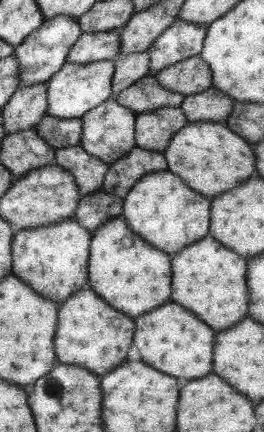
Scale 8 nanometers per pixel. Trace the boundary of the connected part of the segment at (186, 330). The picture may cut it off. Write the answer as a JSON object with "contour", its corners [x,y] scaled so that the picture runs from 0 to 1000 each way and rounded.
{"contour":[[[640,694],[617,708],[595,708],[564,727],[508,736],[500,794],[527,815],[527,831],[557,847],[655,870],[655,875],[761,875],[799,861],[799,796],[807,764],[746,741],[686,706]]]}

